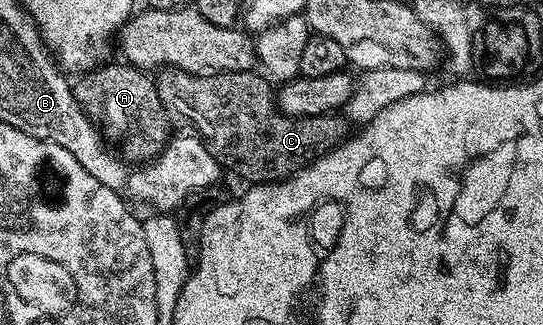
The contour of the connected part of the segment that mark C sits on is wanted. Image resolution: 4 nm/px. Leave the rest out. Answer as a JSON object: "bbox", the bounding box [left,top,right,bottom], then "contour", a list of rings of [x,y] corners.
{"bbox":[154,67,349,185],"contour":[[[164,67],[154,77],[157,94],[167,107],[168,113],[184,116],[192,124],[194,135],[202,140],[203,145],[213,154],[220,169],[236,172],[248,185],[270,184],[286,180],[296,172],[307,167],[313,160],[342,144],[348,135],[349,124],[342,115],[330,116],[285,116],[279,110],[276,93],[266,75],[255,72],[213,72],[194,76],[180,68]]]}

